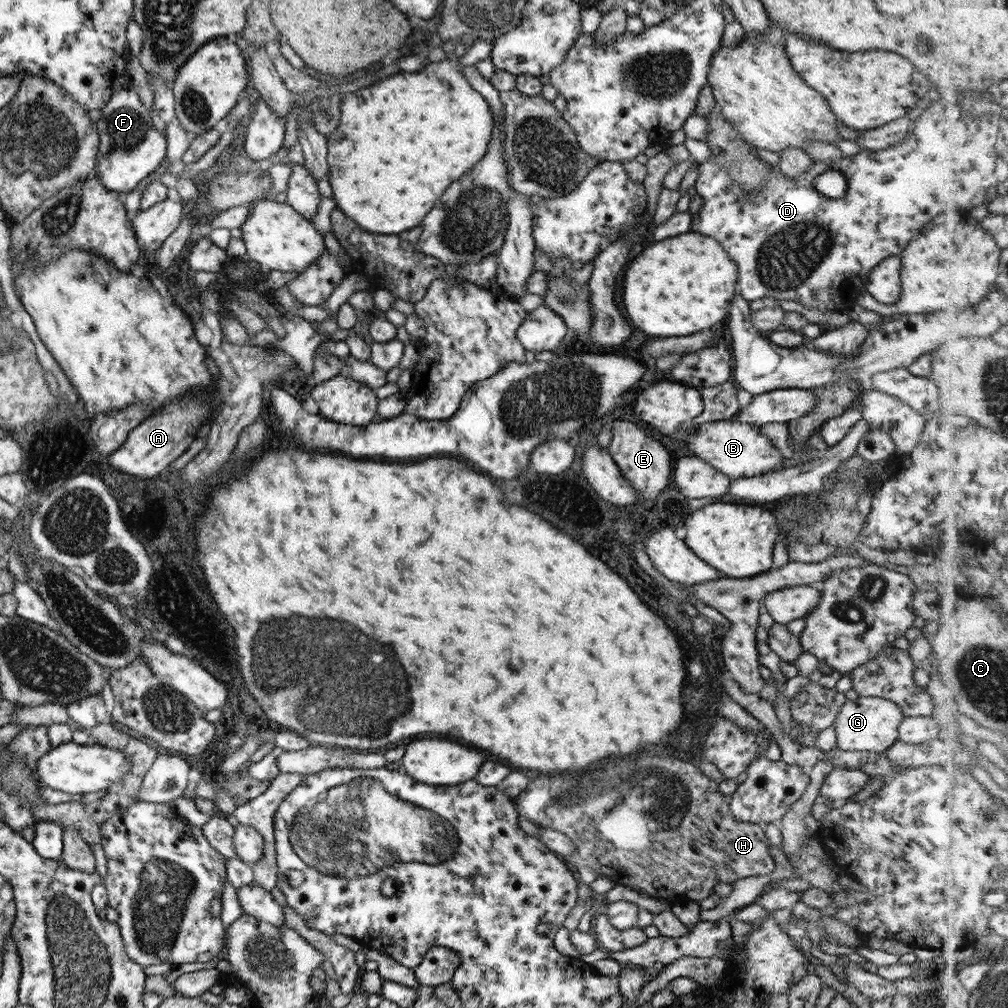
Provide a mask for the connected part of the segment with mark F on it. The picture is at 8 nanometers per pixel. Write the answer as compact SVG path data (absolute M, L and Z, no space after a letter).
M129 84L124 89L115 90L113 98L109 98L107 106L101 110L101 116L95 122L98 134L95 171L107 190L127 193L162 164L166 139L151 122L150 114Z

